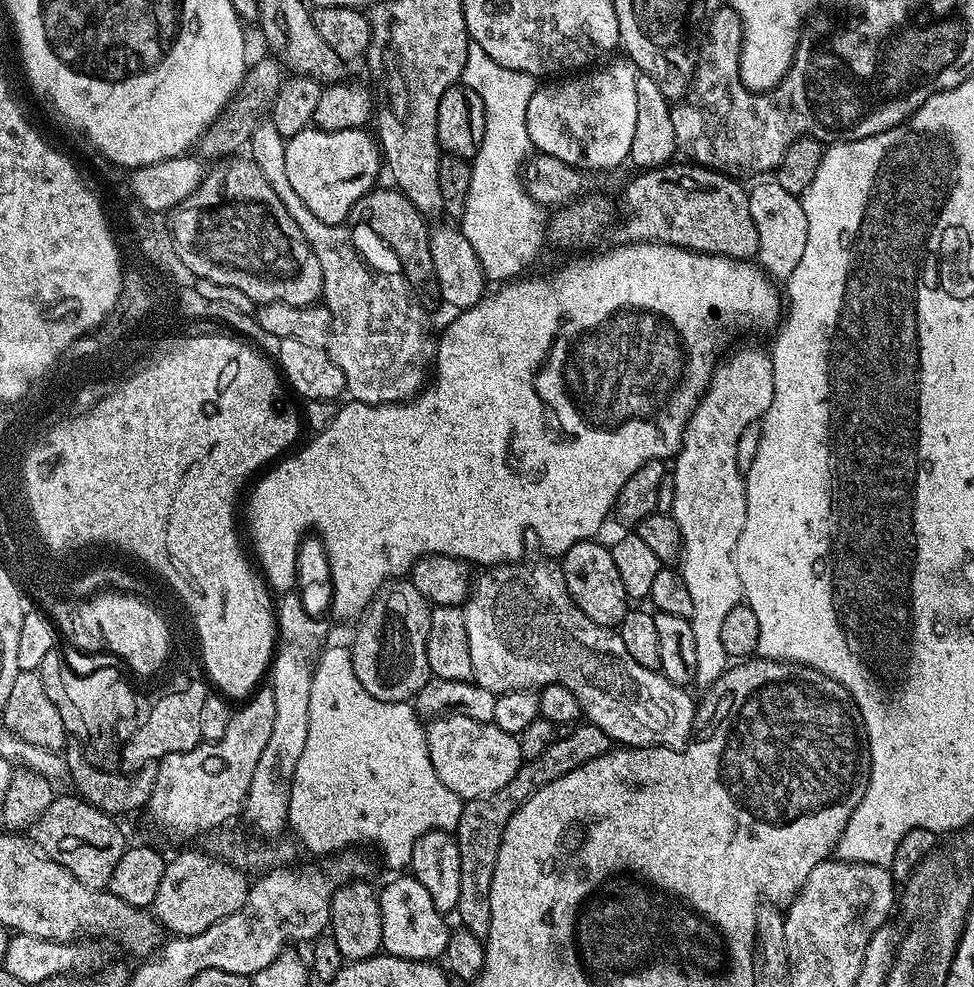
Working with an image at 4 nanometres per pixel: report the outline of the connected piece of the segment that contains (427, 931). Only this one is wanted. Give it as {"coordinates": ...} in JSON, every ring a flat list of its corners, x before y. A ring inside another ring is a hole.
{"coordinates":[[396,874,383,889,379,889,380,909,382,910,382,948,387,955,407,960,427,960,436,962,443,957,450,927,445,913,434,910,434,902,426,886,411,874]]}

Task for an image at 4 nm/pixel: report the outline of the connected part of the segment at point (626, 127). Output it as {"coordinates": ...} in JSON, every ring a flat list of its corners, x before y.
{"coordinates":[[621,58,617,64,612,64,601,72,592,72,589,76,580,75,584,74,573,75,576,76,573,80,560,80,545,88,544,85,537,87,526,110,526,126,537,153,553,156,589,173,604,172,607,168,618,167,630,157,630,142,634,142,634,121,638,114,638,101,634,95,638,69,631,60]]}

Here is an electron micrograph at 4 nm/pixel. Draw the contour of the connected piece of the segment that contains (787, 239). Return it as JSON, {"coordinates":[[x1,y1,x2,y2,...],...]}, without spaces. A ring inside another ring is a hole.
{"coordinates":[[766,178,748,192,750,216,757,227,759,250,756,255,757,263,772,279,785,281,798,266,802,253,806,250,807,219,802,210,799,197,794,197,774,178]]}

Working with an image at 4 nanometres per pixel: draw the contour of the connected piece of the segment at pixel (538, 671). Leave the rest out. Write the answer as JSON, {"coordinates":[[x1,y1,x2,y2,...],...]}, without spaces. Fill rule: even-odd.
{"coordinates":[[521,559,519,562,509,562,507,564,494,564,483,569,481,576,475,577,472,591,468,593,468,599,463,605,464,617,466,618,466,642,470,642,470,666,472,667,472,680,480,684,486,690,497,694,509,692,510,690,522,690,523,688,535,688,537,690,545,688,547,684,557,684,566,686,574,698,578,698,578,704,583,719,589,724,598,726,608,736,609,741,620,746,629,748,683,748,689,740,693,739,696,728,697,701,692,701,692,696,688,693,687,687,670,682,664,673,654,669,641,666,634,662,634,657,628,653,626,646,622,643,619,631,612,628,604,628,598,622,586,618,582,610,574,602,574,598,569,594,568,587,564,581,564,569,559,563,551,564,548,560,528,560]]}

